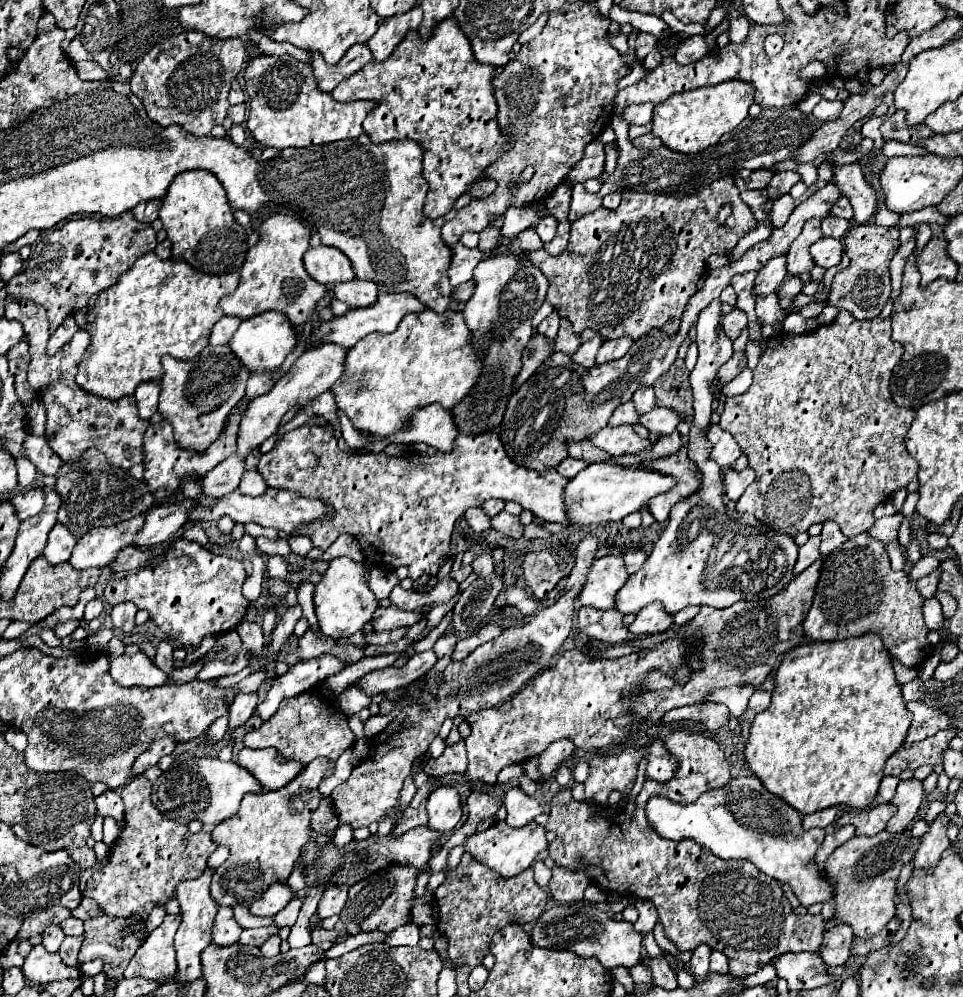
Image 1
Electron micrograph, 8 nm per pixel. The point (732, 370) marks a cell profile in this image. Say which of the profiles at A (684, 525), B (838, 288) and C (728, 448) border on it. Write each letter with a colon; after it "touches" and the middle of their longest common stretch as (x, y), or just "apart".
A: touches (721, 366)
B: apart
C: apart

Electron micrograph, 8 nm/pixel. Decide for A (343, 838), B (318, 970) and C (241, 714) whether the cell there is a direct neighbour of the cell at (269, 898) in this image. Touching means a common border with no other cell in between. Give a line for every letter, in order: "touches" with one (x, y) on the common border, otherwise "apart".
A: apart
B: apart
C: apart

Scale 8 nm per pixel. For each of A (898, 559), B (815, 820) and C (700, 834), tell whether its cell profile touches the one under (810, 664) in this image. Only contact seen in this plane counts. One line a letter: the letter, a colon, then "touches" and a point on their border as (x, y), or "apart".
A: apart
B: touches (819, 809)
C: touches (776, 795)

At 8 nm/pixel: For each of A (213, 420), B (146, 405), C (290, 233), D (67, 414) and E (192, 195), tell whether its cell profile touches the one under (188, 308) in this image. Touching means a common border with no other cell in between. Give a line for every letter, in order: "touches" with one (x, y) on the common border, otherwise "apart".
A: touches (179, 359)
B: touches (142, 383)
C: touches (228, 294)
D: touches (82, 388)
E: touches (200, 271)

